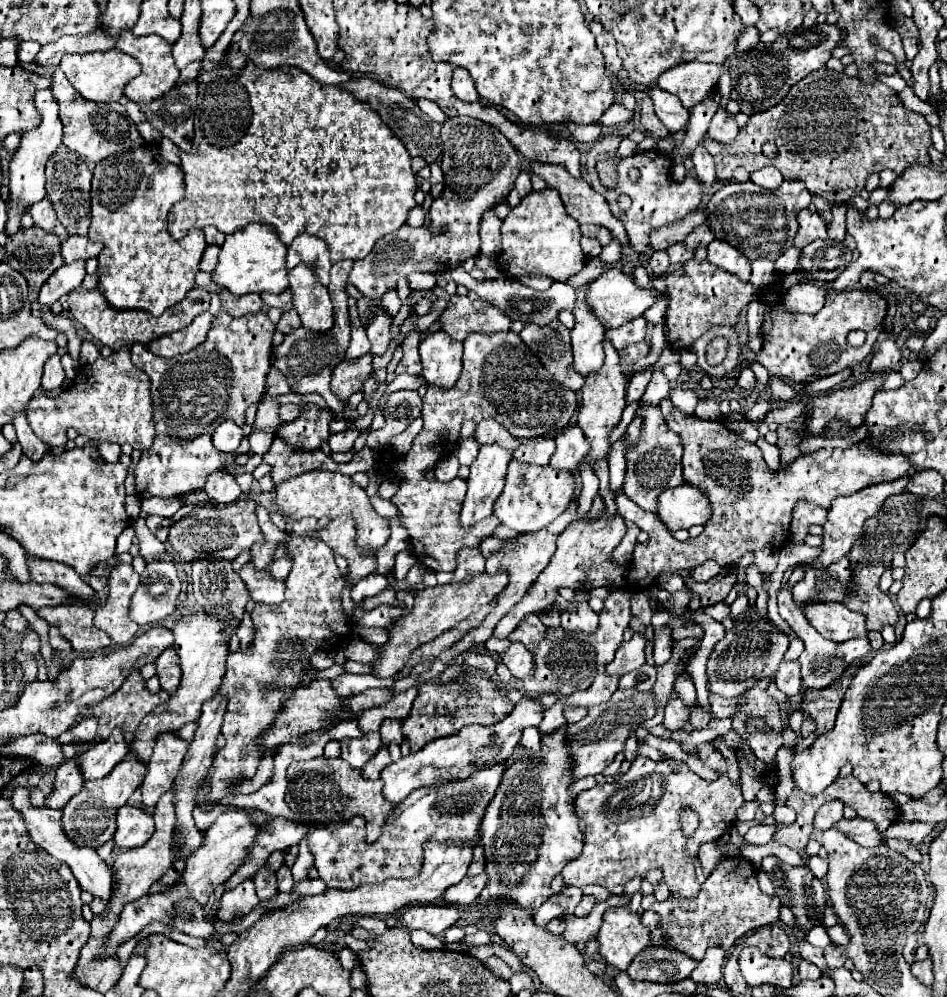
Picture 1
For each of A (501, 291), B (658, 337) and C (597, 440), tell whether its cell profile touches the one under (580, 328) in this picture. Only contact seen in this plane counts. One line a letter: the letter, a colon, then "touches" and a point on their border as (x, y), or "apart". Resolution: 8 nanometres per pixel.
A: touches (576, 300)
B: apart
C: touches (602, 364)

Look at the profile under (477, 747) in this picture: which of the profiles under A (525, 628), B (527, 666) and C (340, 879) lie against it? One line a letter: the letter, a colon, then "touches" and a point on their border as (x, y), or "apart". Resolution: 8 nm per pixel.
A: apart
B: apart
C: touches (452, 780)

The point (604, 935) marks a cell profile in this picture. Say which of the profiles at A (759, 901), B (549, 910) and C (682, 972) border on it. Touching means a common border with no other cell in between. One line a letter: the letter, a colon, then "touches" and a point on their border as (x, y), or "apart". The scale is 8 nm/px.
A: touches (647, 928)
B: apart
C: touches (636, 956)

